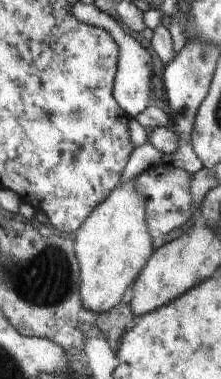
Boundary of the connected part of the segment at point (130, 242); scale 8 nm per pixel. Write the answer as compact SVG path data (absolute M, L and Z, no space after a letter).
M135 178L120 183L105 197L105 201L101 201L93 209L91 215L77 229L77 236L74 240L74 253L80 267L79 299L81 299L85 309L89 309L93 313L105 313L121 303L123 293L127 291L129 285L134 284L137 276L141 273L156 248L152 243L153 236L147 227L145 199L135 189Z

